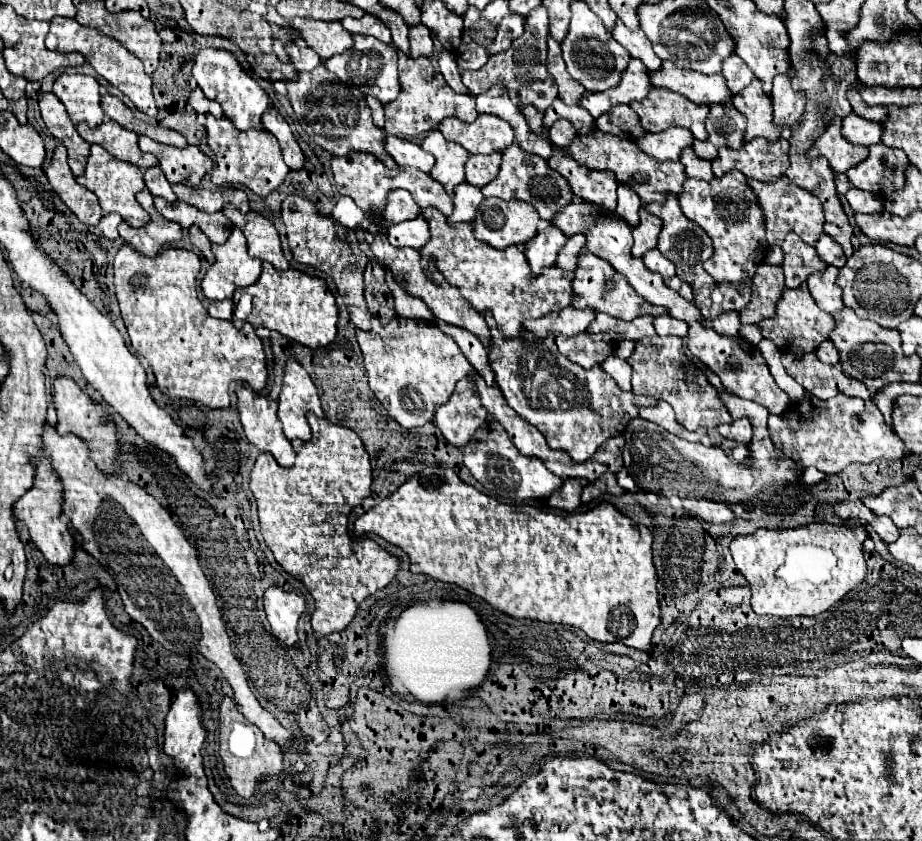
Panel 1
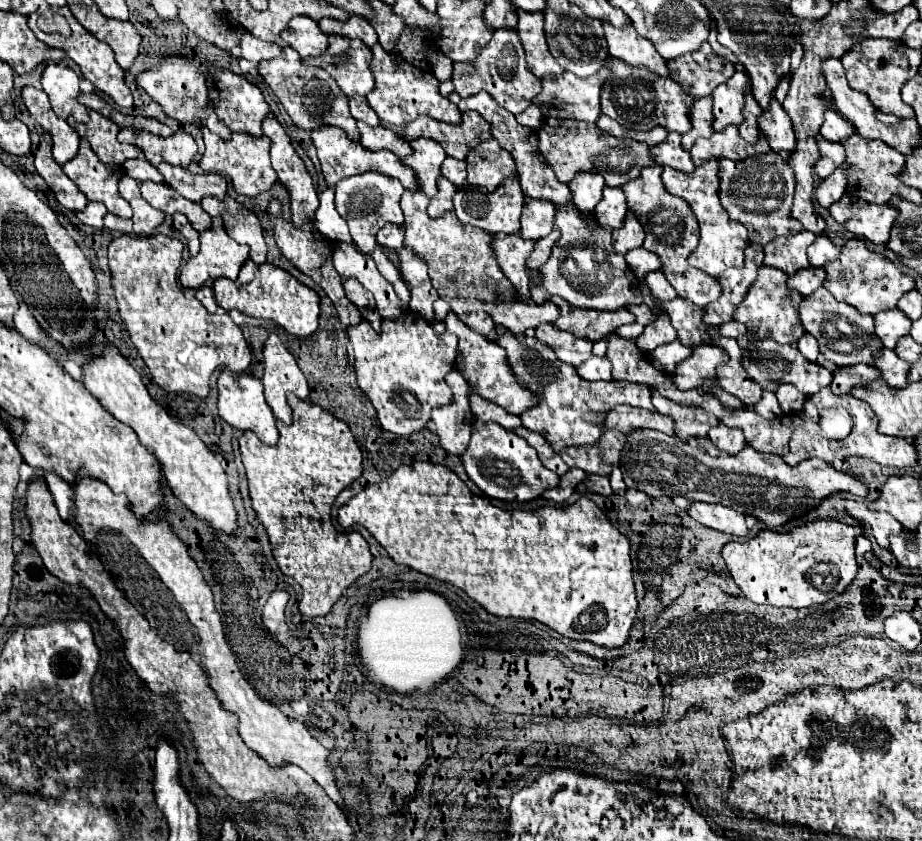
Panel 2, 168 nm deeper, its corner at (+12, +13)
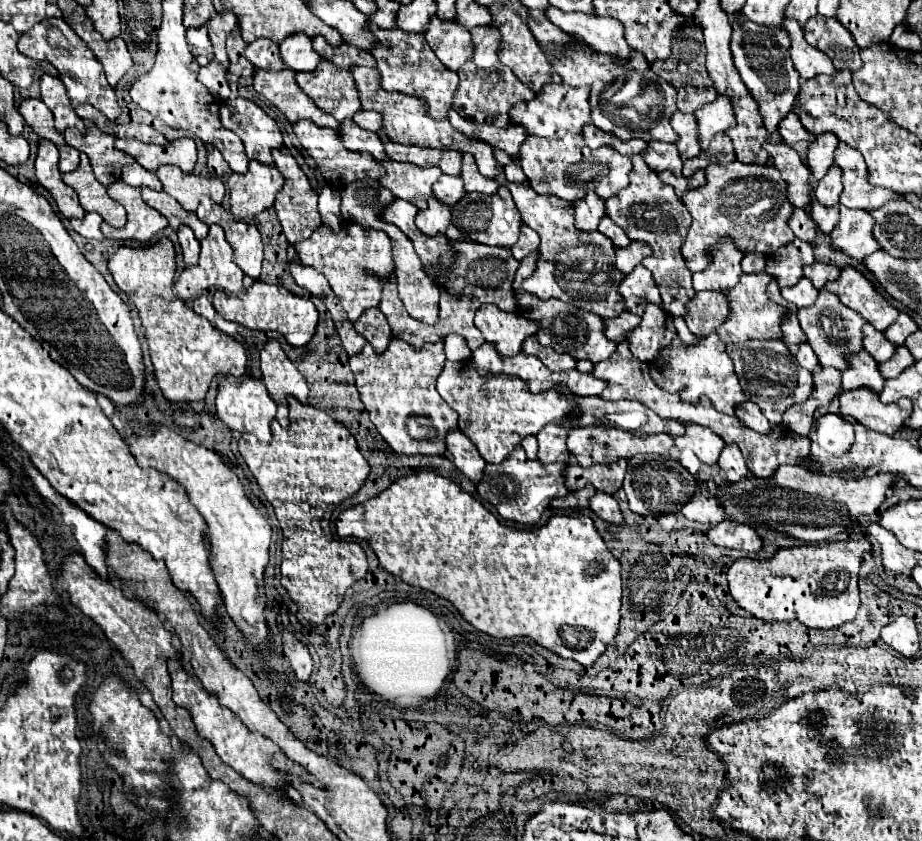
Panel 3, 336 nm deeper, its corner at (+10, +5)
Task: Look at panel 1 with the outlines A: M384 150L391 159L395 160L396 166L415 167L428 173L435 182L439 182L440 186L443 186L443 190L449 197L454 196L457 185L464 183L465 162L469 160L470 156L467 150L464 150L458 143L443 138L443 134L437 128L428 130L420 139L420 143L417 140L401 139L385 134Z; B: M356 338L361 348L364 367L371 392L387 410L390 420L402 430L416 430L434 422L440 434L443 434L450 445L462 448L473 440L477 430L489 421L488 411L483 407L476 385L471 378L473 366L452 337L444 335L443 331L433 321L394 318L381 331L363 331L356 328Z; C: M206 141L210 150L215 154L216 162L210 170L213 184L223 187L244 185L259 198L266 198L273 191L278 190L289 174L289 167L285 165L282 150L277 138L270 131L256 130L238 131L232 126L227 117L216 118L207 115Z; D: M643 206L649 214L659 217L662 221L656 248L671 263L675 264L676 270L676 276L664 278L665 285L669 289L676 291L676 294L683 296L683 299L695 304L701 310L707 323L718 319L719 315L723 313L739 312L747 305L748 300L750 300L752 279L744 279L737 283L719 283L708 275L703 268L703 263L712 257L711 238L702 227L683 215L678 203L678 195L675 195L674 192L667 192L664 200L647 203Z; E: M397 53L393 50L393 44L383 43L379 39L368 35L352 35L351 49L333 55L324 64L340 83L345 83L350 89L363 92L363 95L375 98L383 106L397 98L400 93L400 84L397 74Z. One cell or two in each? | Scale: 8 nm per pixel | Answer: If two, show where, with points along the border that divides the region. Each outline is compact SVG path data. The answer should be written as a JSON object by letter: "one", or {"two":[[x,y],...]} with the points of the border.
{"A":{"two":[[420,143],[419,145],[434,157],[434,164],[428,173]]},"B":{"two":[[470,377],[464,376],[455,385],[447,401],[435,410],[432,418],[433,421]]},"C":"one","D":{"two":[[676,276],[680,277],[691,288],[692,301]]},"E":"one"}

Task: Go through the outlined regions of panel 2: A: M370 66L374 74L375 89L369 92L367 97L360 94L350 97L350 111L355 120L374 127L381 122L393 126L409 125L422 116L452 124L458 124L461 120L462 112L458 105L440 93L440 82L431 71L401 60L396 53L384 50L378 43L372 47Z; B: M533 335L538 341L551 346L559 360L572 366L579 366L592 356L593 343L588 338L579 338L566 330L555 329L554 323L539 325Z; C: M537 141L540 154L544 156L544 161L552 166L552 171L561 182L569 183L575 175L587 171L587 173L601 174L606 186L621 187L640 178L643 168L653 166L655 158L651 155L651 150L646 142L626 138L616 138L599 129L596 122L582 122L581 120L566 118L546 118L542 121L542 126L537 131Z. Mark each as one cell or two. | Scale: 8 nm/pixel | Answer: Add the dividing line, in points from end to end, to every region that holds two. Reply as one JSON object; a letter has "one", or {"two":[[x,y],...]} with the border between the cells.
{"A":{"two":[[367,97],[368,105],[380,122]]},"B":"one","C":"one"}

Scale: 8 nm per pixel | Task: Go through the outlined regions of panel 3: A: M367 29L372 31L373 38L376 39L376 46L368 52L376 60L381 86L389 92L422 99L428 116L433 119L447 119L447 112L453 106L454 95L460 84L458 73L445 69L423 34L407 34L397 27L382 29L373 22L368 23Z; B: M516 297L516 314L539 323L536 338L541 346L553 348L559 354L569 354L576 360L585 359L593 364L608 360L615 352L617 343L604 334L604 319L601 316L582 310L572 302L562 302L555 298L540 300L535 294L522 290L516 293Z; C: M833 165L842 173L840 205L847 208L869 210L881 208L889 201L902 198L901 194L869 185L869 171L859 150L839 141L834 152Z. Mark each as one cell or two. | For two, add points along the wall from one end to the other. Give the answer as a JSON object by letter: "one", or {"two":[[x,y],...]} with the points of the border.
{"A":"one","B":"one","C":"one"}

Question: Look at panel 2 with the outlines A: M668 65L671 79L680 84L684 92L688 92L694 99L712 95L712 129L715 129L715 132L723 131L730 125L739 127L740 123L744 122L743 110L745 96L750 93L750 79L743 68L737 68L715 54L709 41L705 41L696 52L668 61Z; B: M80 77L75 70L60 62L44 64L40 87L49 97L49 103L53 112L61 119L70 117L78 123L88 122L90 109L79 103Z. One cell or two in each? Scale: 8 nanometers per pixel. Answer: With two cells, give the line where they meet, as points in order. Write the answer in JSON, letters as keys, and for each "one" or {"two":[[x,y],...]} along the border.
{"A":{"two":[[737,68],[724,81],[712,94]]},"B":"one"}

